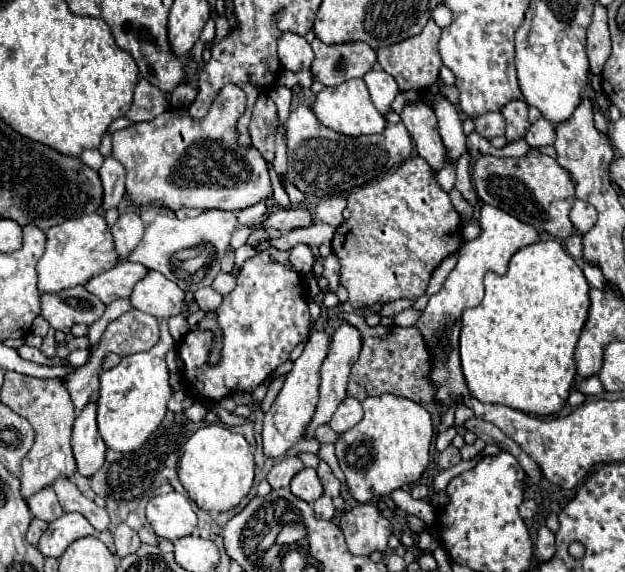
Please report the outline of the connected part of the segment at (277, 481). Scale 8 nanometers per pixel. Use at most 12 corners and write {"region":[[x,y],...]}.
{"region":[[285,457],[267,475],[273,489],[289,487],[303,469],[299,457]]}

